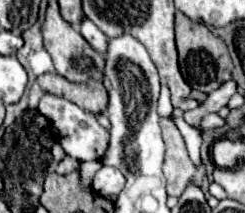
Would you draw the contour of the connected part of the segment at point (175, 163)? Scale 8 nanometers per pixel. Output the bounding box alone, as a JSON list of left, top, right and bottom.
[161,119,205,197]

